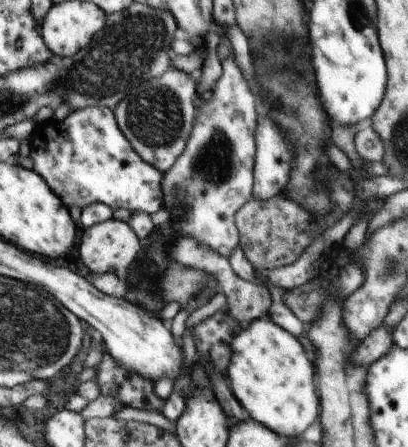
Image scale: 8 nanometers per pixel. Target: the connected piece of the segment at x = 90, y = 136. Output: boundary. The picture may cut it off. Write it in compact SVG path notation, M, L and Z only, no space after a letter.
M104 106L87 107L84 110L70 112L65 118L56 117L46 123L40 123L33 129L29 137L31 152L29 157L34 160L34 171L41 175L49 188L70 209L77 205L82 209L91 203L105 203L113 210L124 208L131 212L156 213L164 207L162 191L162 173L146 163L130 145L126 136L118 127L114 112Z

